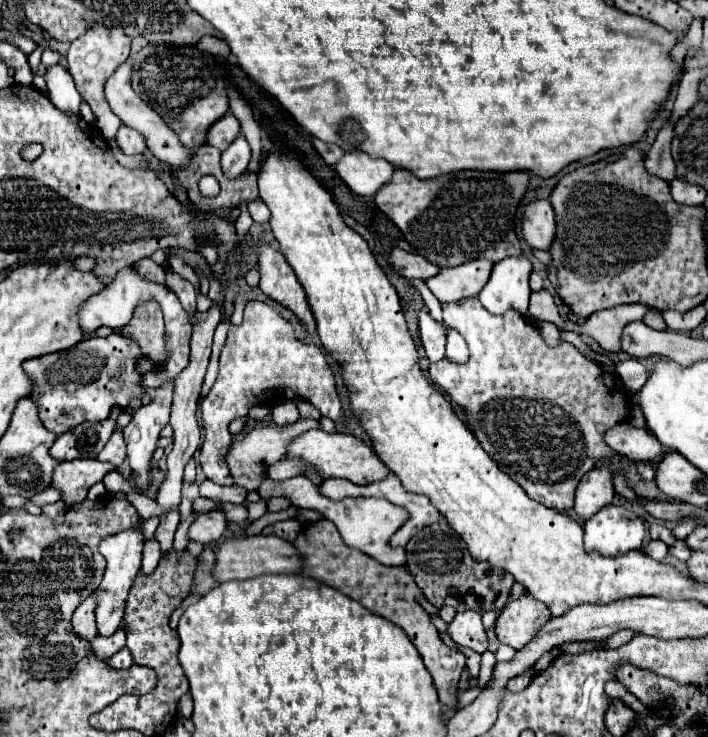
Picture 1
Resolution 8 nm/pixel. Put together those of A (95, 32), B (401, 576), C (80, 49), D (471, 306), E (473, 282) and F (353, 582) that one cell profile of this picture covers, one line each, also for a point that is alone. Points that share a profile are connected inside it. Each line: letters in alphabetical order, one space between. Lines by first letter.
A C
B F
D
E

